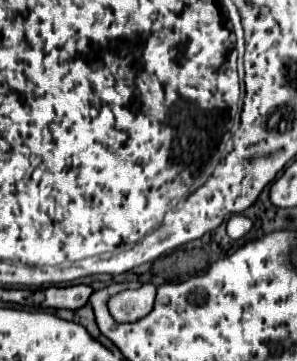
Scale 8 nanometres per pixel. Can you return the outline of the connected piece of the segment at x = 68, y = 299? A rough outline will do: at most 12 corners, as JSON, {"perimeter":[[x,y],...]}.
{"perimeter":[[88,285],[48,287],[42,307],[80,309],[88,303]]}

